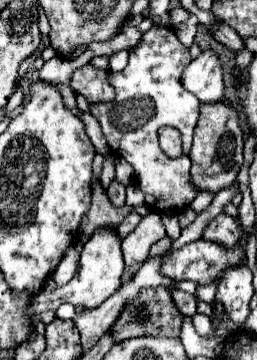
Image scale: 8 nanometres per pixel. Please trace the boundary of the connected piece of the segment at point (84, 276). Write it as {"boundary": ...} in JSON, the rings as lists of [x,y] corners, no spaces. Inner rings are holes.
{"boundary":[[[100,228],[100,232],[94,232],[92,238],[84,244],[74,278],[66,286],[58,288],[56,292],[50,292],[50,290],[38,292],[32,300],[30,312],[34,316],[38,316],[44,310],[58,308],[62,302],[70,302],[74,306],[84,306],[84,308],[100,306],[108,296],[112,296],[120,288],[120,276],[124,272],[124,260],[122,260],[122,246],[120,244],[122,244],[122,240],[116,234],[116,228]]]}

